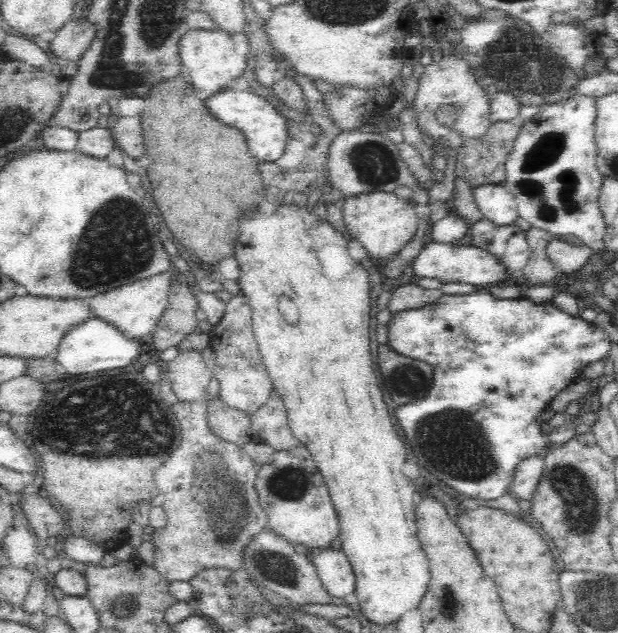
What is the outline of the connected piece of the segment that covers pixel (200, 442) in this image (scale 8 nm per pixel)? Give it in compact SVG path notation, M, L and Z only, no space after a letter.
M177 400L173 408L182 427L183 441L172 459L168 459L166 465L162 465L156 473L156 484L160 493L150 503L160 505L166 510L168 527L150 530L155 545L153 567L169 582L188 581L204 567L227 566L231 569L242 569L240 554L244 544L255 533L266 528L267 517L259 504L259 495L255 488L258 467L241 446L226 441L211 431L203 400Z

